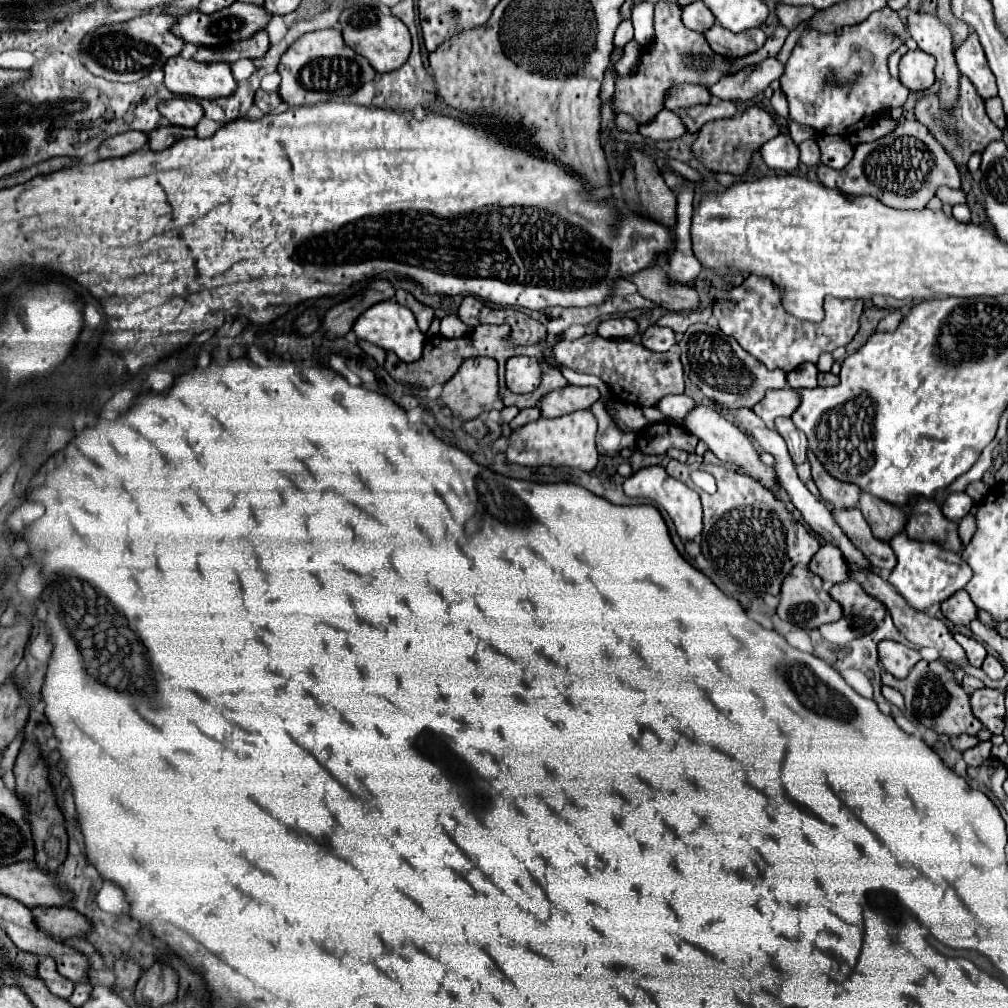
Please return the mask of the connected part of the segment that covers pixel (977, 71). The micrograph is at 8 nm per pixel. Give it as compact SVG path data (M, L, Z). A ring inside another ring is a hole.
M971 35L957 51L955 51L955 59L957 59L957 67L961 71L961 75L969 77L969 81L975 85L977 93L981 95L983 101L991 99L997 95L997 85L995 85L995 77L987 65L983 47L977 39L977 35Z

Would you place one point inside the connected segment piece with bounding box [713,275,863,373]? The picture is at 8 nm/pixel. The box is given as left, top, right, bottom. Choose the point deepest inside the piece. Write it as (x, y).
(753, 313)

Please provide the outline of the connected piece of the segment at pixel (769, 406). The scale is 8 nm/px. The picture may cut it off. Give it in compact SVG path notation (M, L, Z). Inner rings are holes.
M789 387L769 389L769 393L765 393L765 397L753 407L753 411L757 413L757 417L765 421L769 429L773 429L773 421L777 417L791 417L791 413L797 409L797 403L799 403L799 397Z

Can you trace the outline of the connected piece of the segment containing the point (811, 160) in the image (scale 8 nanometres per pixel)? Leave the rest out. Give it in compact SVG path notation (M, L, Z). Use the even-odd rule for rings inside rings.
M813 139L801 143L801 163L807 167L817 167L821 163L821 153Z

